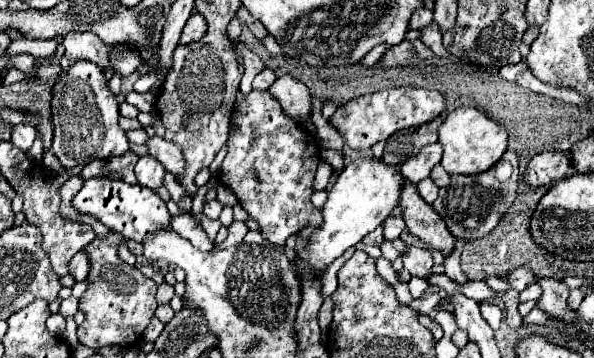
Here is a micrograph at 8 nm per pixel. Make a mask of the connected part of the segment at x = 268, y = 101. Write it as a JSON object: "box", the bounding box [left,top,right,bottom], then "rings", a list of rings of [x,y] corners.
{"box":[218,91,324,245],"rings":[[[250,91],[246,97],[240,97],[234,121],[238,131],[230,137],[228,155],[218,177],[260,225],[262,235],[274,245],[284,245],[292,233],[304,227],[320,227],[324,221],[322,213],[310,201],[320,159],[316,137],[282,113],[280,103],[268,91]]]}

